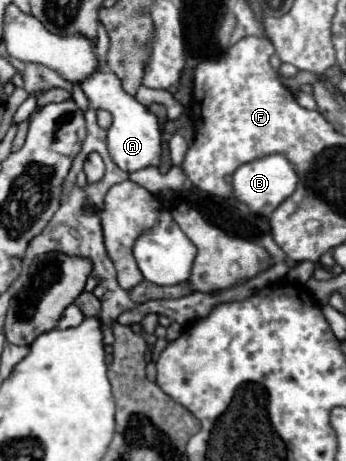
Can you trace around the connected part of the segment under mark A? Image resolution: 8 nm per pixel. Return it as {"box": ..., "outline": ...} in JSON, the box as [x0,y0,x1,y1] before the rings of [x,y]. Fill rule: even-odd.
{"box":[81,71,161,173],"outline":[[[109,71],[91,75],[81,83],[81,87],[95,109],[107,109],[113,115],[113,123],[107,129],[107,149],[113,163],[127,173],[135,173],[151,165],[157,167],[161,159],[161,131],[157,127],[155,113],[149,107],[141,105],[135,97],[125,95],[119,79]],[[147,117],[149,117],[149,123],[147,123]]]}

